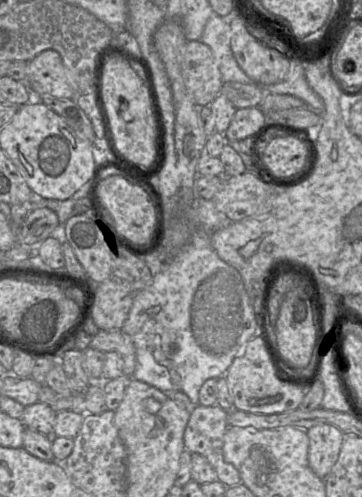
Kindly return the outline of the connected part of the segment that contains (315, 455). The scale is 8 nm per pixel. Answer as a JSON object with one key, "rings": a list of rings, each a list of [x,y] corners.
{"rings":[[[318,424],[307,430],[308,460],[311,469],[326,478],[338,460],[346,435],[331,424]]]}

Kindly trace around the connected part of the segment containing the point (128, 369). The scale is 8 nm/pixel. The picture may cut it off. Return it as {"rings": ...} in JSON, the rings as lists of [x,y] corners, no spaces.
{"rings":[[[100,330],[90,346],[103,352],[116,352],[123,359],[124,378],[133,378],[136,368],[136,349],[129,334],[121,330]]]}

